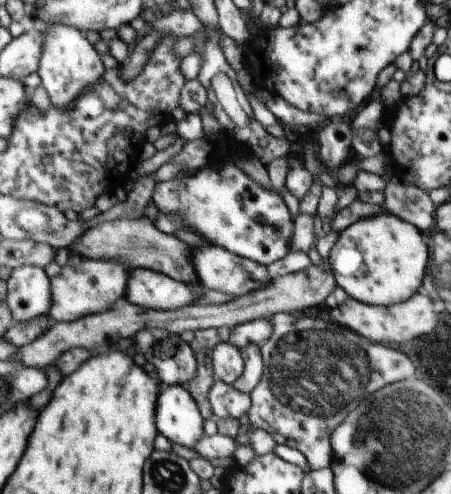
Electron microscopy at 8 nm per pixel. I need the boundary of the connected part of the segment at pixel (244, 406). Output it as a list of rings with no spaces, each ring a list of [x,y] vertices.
[[[214,381],[208,390],[208,401],[215,419],[238,419],[247,413],[250,396],[239,392],[233,385],[223,381]]]

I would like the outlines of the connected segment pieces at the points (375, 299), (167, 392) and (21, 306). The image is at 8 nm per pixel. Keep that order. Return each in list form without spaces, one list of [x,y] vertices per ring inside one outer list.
[[[377,213],[338,232],[325,264],[348,297],[368,305],[389,306],[407,301],[416,292],[427,258],[427,246],[411,224],[389,213]]]
[[[164,385],[157,394],[157,430],[170,443],[193,448],[201,438],[201,426],[200,409],[186,386]]]
[[[21,265],[12,269],[7,282],[7,296],[3,302],[7,305],[15,322],[26,323],[41,318],[50,312],[50,284],[42,268],[33,265]]]

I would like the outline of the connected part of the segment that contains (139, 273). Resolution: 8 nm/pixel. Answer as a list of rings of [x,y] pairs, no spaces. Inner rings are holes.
[[[135,268],[129,272],[125,301],[144,309],[170,311],[191,305],[201,295],[195,295],[188,284],[169,278],[159,271]]]

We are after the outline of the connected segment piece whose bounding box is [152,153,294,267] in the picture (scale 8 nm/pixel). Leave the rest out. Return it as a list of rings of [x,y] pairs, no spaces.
[[[241,153],[233,154],[222,164],[208,165],[206,163],[183,178],[156,183],[152,192],[153,204],[165,215],[178,215],[185,229],[199,235],[207,243],[224,247],[233,255],[252,259],[253,262],[266,267],[275,260],[281,260],[287,254],[289,240],[292,240],[291,230],[294,230],[293,220],[283,200],[273,192],[273,187],[263,188],[245,175],[243,170],[231,162],[236,157],[241,158]]]

